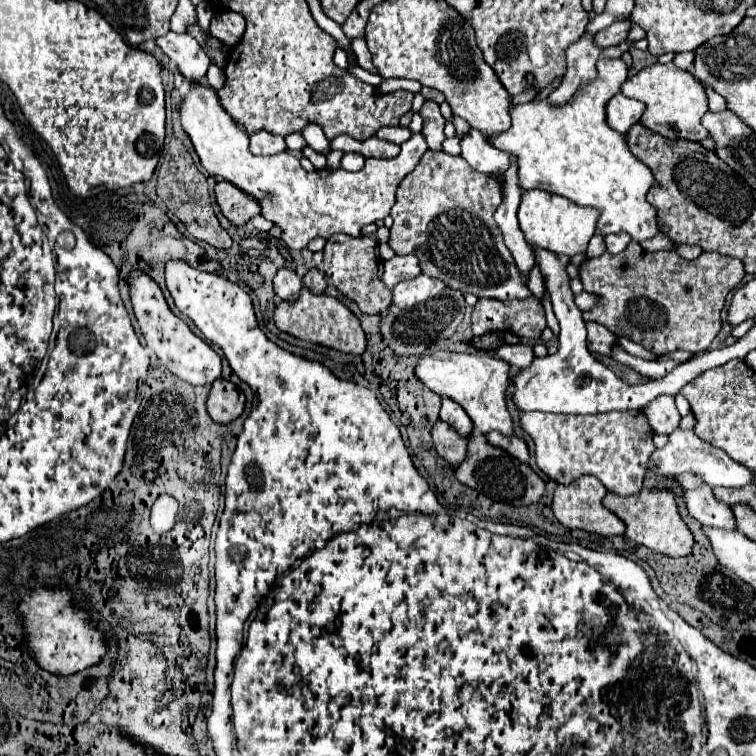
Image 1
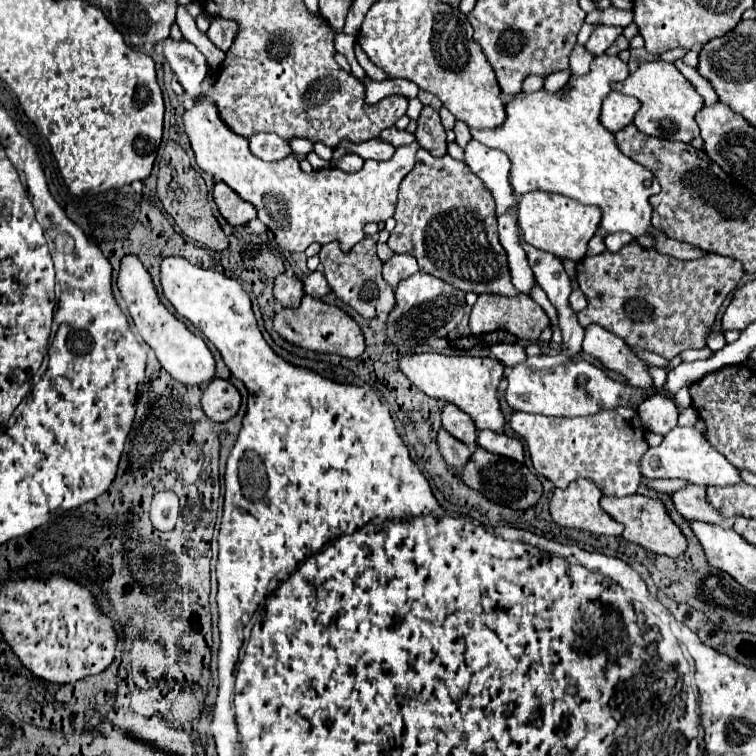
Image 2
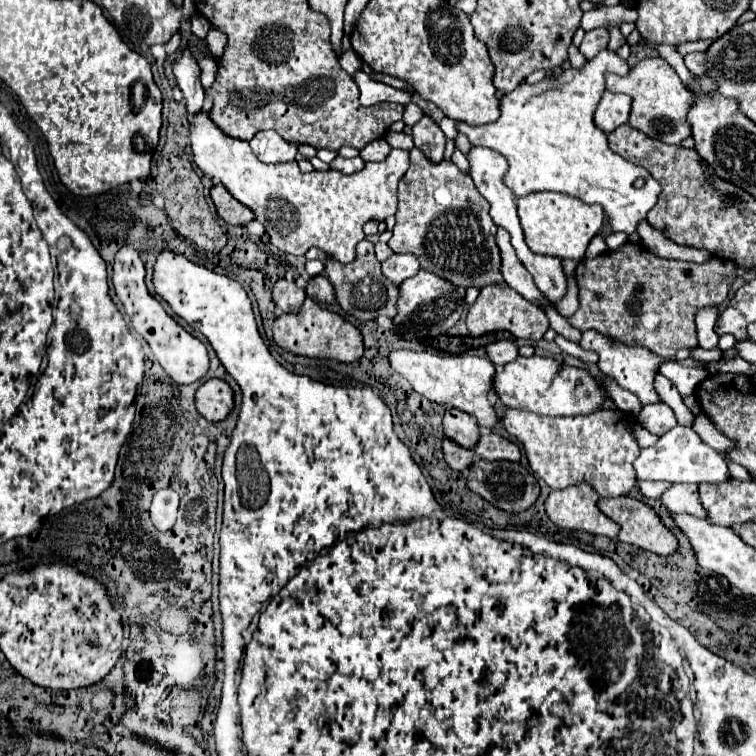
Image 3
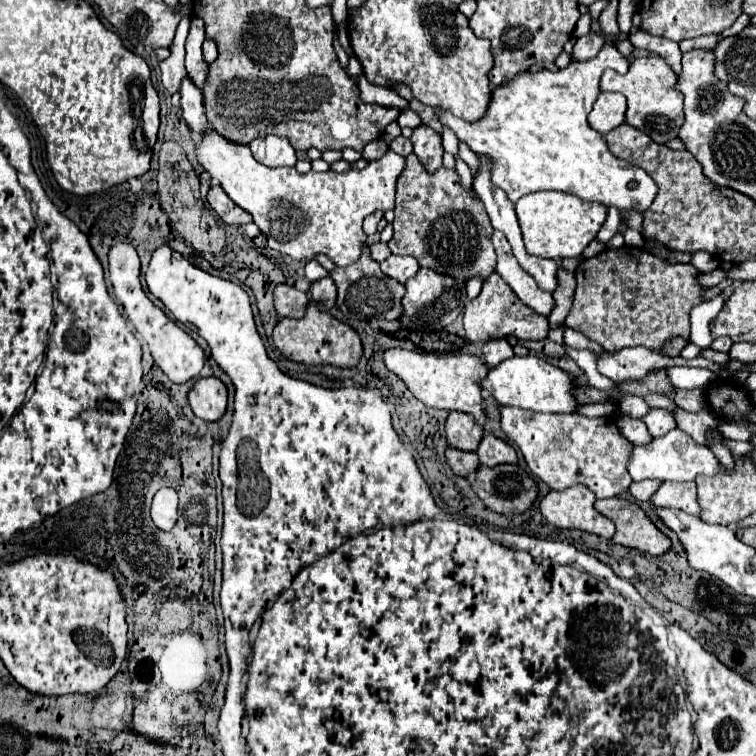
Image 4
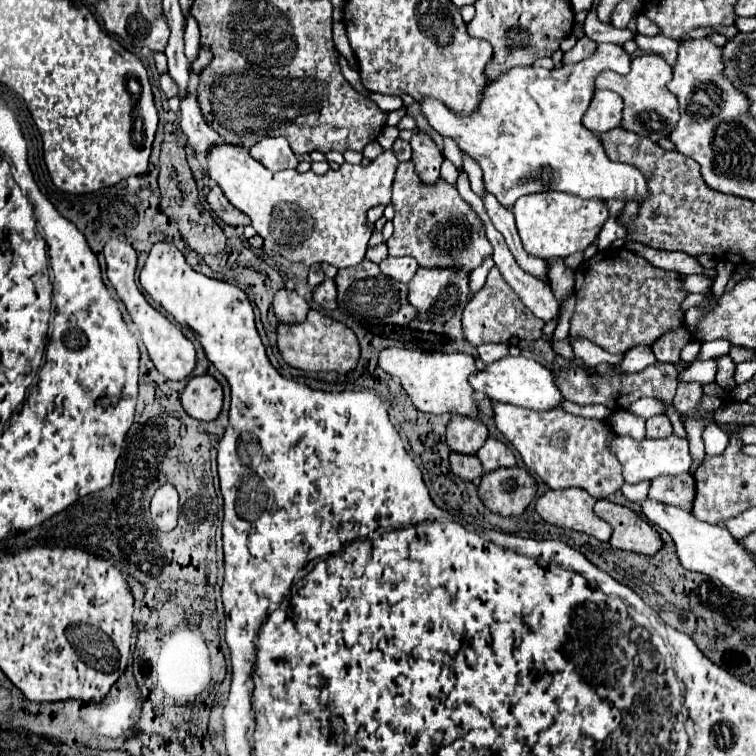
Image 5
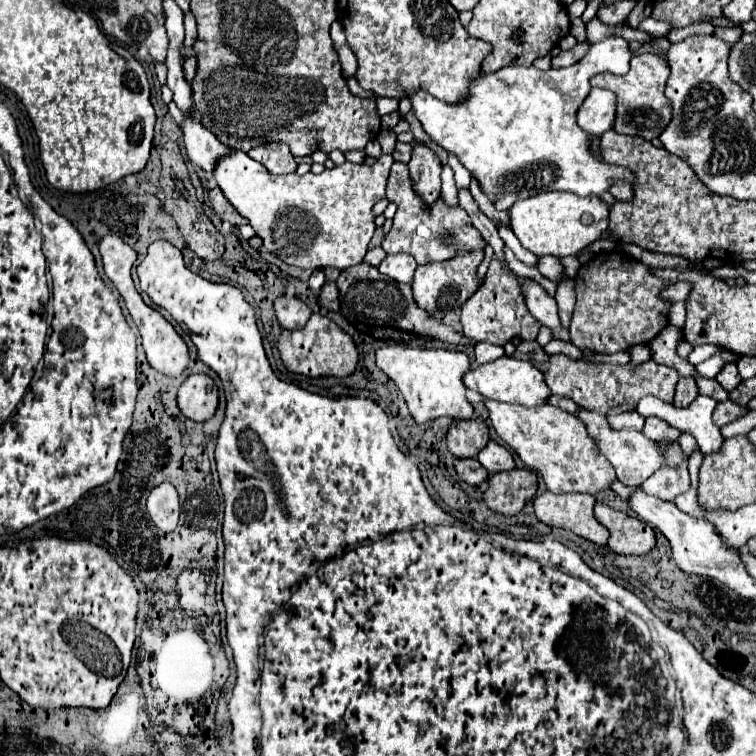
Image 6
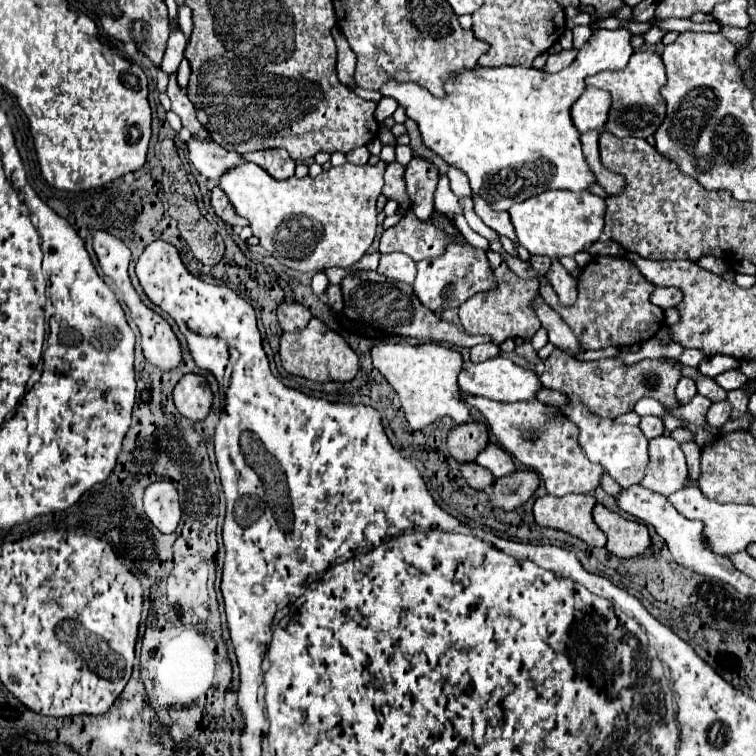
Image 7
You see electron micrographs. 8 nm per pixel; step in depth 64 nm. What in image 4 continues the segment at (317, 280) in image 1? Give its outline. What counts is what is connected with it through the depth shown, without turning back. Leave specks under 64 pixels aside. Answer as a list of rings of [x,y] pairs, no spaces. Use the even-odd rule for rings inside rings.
[[[330,276],[312,284],[310,294],[312,294],[312,302],[316,302],[324,308],[334,308],[334,304],[336,304],[336,284]]]

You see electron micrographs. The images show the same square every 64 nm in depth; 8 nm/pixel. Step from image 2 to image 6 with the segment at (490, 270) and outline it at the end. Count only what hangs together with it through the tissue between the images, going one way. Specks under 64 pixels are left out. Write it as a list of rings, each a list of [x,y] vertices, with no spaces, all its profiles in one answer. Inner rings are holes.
[[[402,162],[392,164],[386,184],[386,198],[398,206],[398,212],[394,216],[394,226],[382,240],[382,250],[386,250],[386,254],[406,252],[414,256],[418,264],[428,264],[428,262],[448,260],[456,254],[456,250],[472,250],[472,248],[482,250],[486,246],[480,232],[472,228],[468,214],[460,206],[448,208],[438,198],[438,202],[430,210],[426,210],[424,202],[418,200],[416,192],[412,192],[412,182],[408,180],[408,166]]]

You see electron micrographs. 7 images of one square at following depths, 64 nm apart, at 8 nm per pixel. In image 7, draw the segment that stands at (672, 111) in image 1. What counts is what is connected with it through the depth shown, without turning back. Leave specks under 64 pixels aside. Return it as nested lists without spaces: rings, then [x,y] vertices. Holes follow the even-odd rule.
[[[638,50],[622,70],[604,70],[596,78],[590,78],[590,86],[604,88],[612,96],[612,106],[608,112],[608,120],[604,130],[612,132],[618,138],[638,136],[648,138],[656,132],[660,122],[664,120],[666,104],[660,96],[660,88],[666,84],[666,68],[662,64],[660,54],[652,50]]]

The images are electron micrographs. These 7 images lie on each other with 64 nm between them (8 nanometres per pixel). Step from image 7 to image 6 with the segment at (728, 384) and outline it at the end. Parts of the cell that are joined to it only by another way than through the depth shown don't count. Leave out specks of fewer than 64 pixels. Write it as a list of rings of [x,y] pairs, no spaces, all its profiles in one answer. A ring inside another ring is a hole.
[[[726,364],[726,366],[722,368],[722,372],[716,376],[716,380],[718,380],[720,384],[726,384],[726,382],[728,382],[728,390],[734,390],[734,388],[742,382],[736,364]]]

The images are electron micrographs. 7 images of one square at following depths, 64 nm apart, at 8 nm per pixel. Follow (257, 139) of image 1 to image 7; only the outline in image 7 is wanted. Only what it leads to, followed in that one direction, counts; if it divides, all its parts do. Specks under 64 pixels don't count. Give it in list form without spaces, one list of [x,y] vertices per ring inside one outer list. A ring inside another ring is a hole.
[[[280,148],[250,152],[250,154],[244,154],[242,158],[258,164],[276,180],[286,180],[288,176],[294,176],[294,166],[296,166],[294,160],[288,156],[288,152],[284,152]]]

